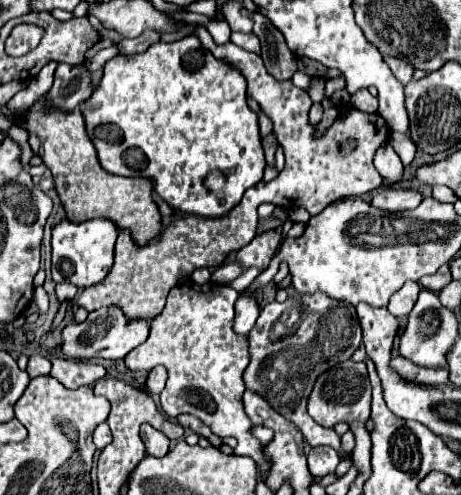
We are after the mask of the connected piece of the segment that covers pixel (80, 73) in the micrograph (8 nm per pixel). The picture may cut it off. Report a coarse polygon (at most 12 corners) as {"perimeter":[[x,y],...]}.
{"perimeter":[[59,64],[49,102],[75,110],[93,94],[91,72]]}

